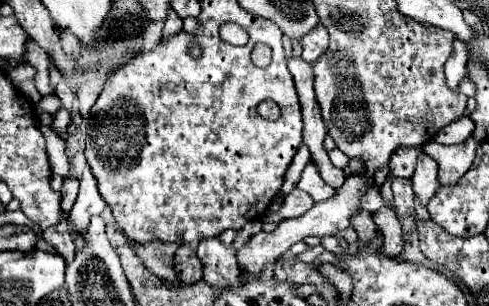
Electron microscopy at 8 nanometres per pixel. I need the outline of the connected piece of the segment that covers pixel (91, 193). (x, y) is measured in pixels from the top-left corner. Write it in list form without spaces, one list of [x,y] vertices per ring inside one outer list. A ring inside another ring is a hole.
[[[85,165],[83,169],[83,177],[81,177],[81,187],[79,187],[79,195],[77,201],[73,205],[73,209],[69,211],[69,221],[71,221],[71,231],[73,233],[83,233],[89,225],[91,215],[99,215],[105,209],[105,199],[99,195],[97,189],[97,181],[91,173],[91,167]]]

